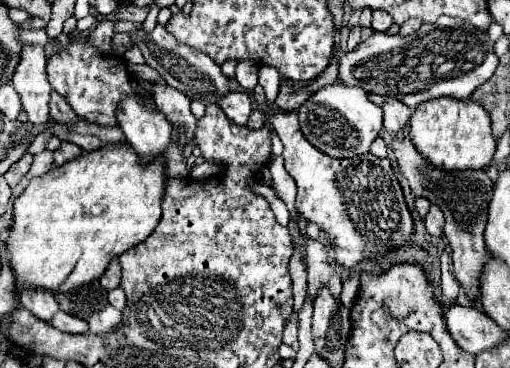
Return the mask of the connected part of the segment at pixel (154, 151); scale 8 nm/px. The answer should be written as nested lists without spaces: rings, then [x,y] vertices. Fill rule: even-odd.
[[[127,97],[117,109],[117,121],[123,129],[127,143],[135,149],[141,167],[161,157],[173,143],[173,127],[159,113],[147,109],[137,97]]]

